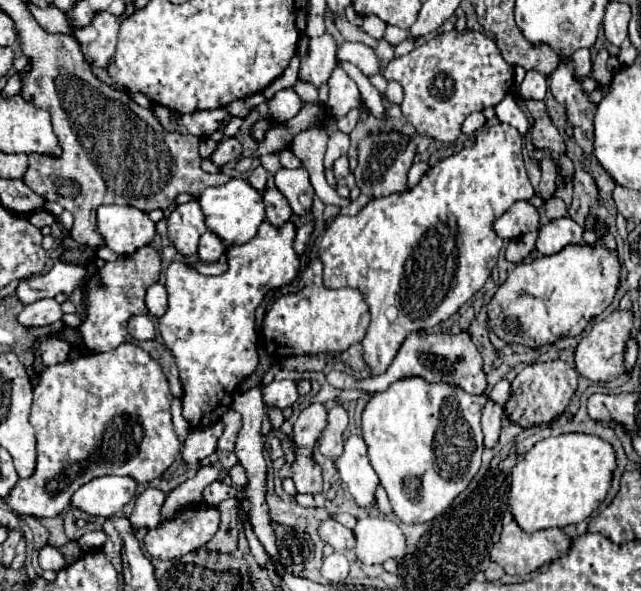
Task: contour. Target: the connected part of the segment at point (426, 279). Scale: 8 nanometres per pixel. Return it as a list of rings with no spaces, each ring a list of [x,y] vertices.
[[[498,123],[498,125],[492,125],[490,129],[480,129],[476,133],[476,139],[474,139],[474,145],[472,147],[466,147],[462,149],[460,153],[454,153],[442,161],[438,161],[434,167],[430,167],[420,183],[416,187],[412,187],[410,191],[404,191],[404,193],[394,193],[390,197],[382,197],[382,199],[374,199],[370,201],[358,215],[350,217],[350,215],[338,215],[326,229],[322,241],[320,241],[320,259],[324,263],[324,287],[326,289],[340,289],[340,287],[356,287],[364,293],[364,299],[370,307],[370,315],[372,315],[372,321],[370,321],[370,327],[368,327],[368,333],[366,337],[362,339],[362,345],[364,345],[364,359],[372,371],[372,375],[382,375],[388,365],[392,363],[392,359],[396,357],[400,345],[406,341],[408,333],[414,333],[414,331],[426,331],[426,329],[432,329],[436,325],[440,325],[442,321],[450,319],[454,313],[458,313],[458,309],[476,293],[484,287],[484,281],[490,277],[490,271],[492,267],[496,265],[496,259],[498,259],[498,251],[502,247],[502,239],[494,233],[492,229],[492,221],[504,213],[514,201],[518,199],[532,199],[534,197],[534,187],[526,175],[526,169],[524,169],[524,163],[522,163],[522,137],[516,137],[516,129],[508,123]]]

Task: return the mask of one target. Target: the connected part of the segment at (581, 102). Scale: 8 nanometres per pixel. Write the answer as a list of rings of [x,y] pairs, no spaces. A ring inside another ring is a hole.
[[[564,59],[552,73],[550,91],[554,99],[566,107],[566,115],[572,125],[582,127],[582,131],[592,139],[592,117],[596,113],[596,105],[588,99],[588,95],[580,89],[580,83],[574,79],[570,59]]]

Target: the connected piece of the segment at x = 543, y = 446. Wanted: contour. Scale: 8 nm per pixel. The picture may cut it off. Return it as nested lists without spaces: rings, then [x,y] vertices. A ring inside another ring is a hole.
[[[566,433],[542,439],[512,469],[510,513],[526,533],[580,523],[606,499],[614,467],[612,445],[594,435]]]

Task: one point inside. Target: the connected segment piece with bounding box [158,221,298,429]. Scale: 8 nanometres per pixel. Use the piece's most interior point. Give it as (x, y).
(209, 326)

